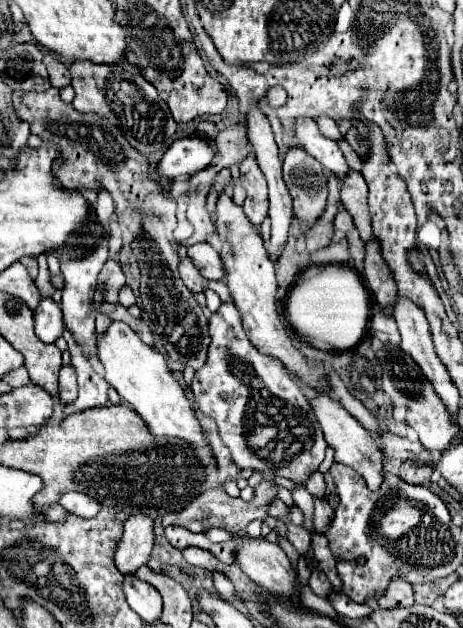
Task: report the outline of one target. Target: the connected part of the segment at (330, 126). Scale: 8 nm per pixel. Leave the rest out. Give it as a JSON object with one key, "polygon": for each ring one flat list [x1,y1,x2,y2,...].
{"polygon":[[317,117,317,125,319,125,319,131,321,131,323,135,327,135,329,139,333,139,333,141,337,141,337,139,343,137,343,135,339,133,335,121,331,121,329,117]]}

